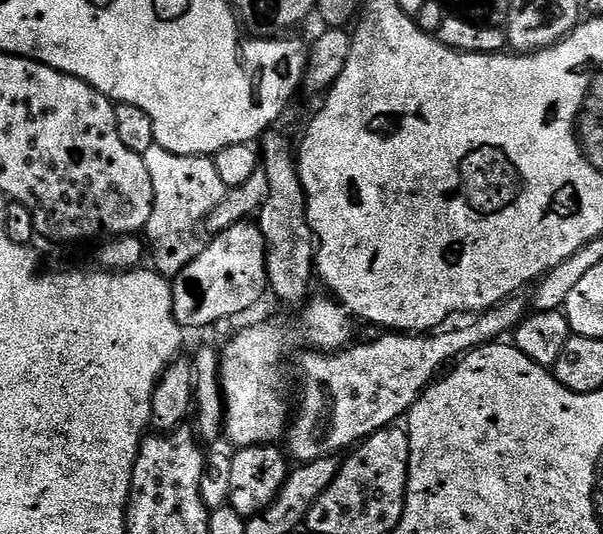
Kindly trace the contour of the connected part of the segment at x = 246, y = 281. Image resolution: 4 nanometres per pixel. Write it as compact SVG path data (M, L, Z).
M247 220L232 224L224 232L213 235L210 243L203 245L199 254L182 272L172 279L172 308L174 318L184 328L202 330L214 326L225 318L246 314L262 297L267 297L266 280L267 247L262 242L262 232L257 221Z

